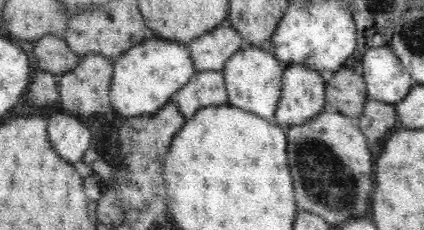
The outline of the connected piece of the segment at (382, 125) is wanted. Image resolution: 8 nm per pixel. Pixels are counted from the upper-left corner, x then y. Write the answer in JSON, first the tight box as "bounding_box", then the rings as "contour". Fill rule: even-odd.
{"bounding_box":[358,99,397,142],"contour":[[[367,99],[363,112],[358,116],[358,127],[365,137],[373,138],[373,142],[377,142],[395,128],[397,120],[394,105]]]}

